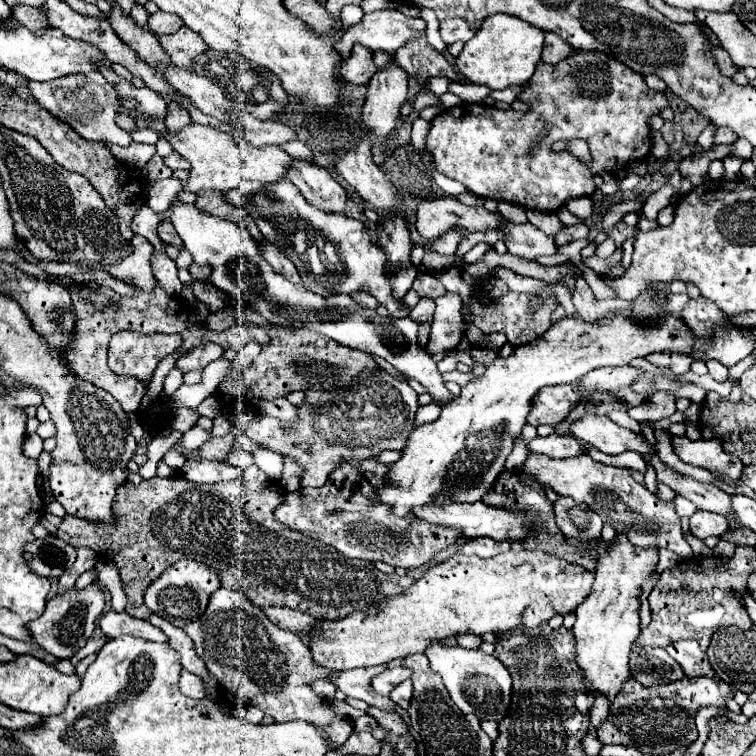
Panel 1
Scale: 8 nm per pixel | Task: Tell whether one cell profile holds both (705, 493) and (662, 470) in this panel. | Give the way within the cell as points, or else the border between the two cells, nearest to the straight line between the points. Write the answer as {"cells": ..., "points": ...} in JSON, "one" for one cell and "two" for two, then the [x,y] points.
{"cells":"one","points":[[692,487]]}

